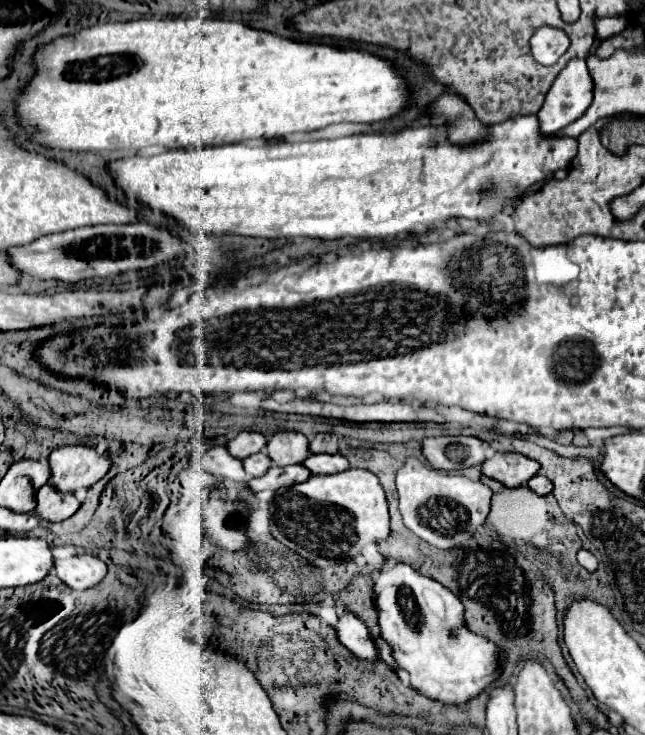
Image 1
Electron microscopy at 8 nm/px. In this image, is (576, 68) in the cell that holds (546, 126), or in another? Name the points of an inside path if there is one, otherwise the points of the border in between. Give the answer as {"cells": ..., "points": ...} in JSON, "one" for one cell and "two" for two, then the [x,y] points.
{"cells":"one","points":[[552,126],[561,121],[575,110]]}

